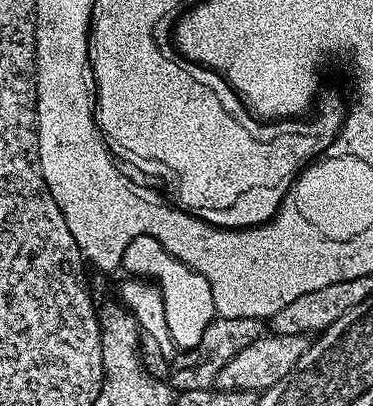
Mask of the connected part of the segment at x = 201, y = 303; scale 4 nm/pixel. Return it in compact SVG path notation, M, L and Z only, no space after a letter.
M137 235L124 250L122 268L129 275L147 278L156 283L163 294L166 316L169 320L175 320L172 326L173 331L178 334L188 331L190 340L187 347L189 349L202 343L211 321L216 316L211 286L202 274L180 262L158 241L146 240L142 235Z

